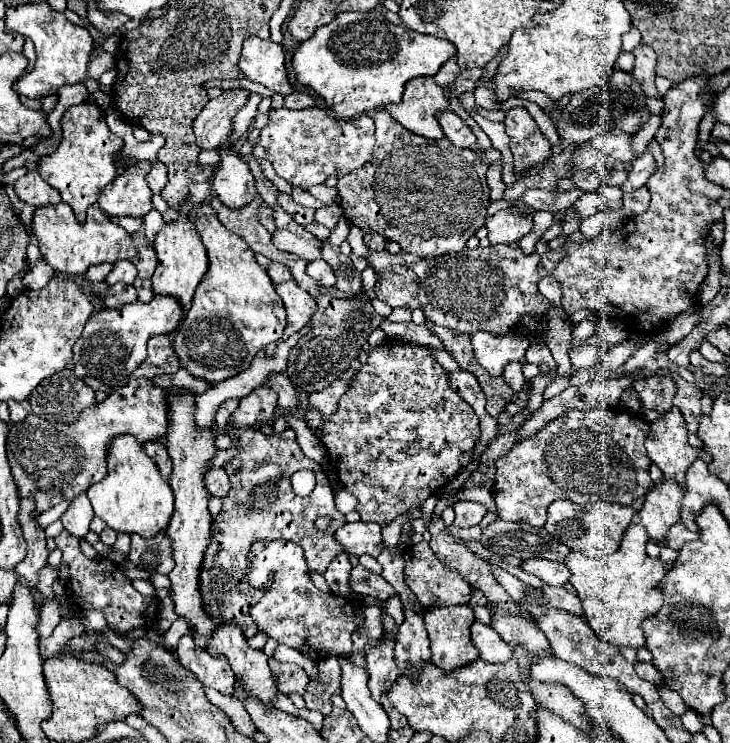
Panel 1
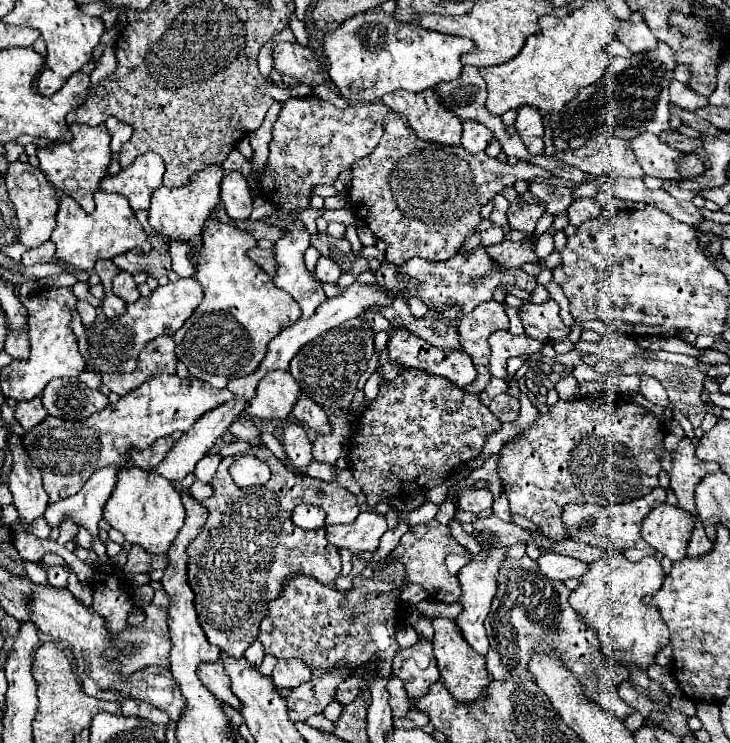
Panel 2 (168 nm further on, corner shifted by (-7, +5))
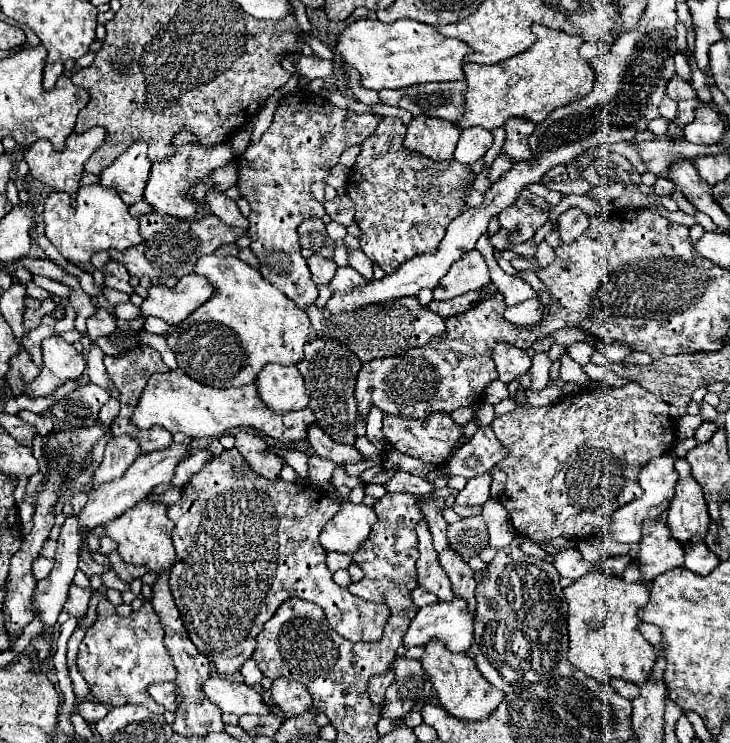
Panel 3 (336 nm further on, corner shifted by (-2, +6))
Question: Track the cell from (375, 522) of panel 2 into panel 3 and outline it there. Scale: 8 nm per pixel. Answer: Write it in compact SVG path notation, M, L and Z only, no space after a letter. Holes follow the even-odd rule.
M341 501L341 511L325 525L321 531L321 545L325 551L341 551L353 555L359 545L363 545L377 523L377 515L367 505L353 505L351 501Z

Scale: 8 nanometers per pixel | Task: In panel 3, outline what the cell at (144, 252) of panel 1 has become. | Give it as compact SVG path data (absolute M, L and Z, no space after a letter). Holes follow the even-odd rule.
M149 213L141 217L143 243L123 251L123 265L131 275L149 277L151 281L157 281L161 273L169 273L181 279L183 275L193 273L193 265L201 255L213 253L223 243L235 243L245 233L247 231L243 229L233 229L231 225L221 223L215 215L205 215L195 221L183 221L177 217Z

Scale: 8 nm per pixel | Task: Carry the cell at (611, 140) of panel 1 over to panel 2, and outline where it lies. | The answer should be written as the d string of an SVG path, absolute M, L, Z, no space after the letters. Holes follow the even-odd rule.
M642 134L642 138L634 138L632 150L648 176L656 176L662 180L680 178L678 160L682 158L682 152L660 142L656 134Z

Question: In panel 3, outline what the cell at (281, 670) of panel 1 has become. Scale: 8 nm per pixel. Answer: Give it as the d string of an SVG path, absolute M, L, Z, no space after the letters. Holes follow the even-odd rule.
M277 677L277 681L273 681L271 695L275 705L279 705L289 717L299 715L313 705L313 697L309 697L305 685L301 685L299 681L289 681L287 677Z

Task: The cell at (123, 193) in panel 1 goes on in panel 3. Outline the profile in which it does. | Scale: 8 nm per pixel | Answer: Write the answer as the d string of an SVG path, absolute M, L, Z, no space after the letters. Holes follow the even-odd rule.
M135 143L125 153L121 153L113 165L101 173L101 185L119 189L117 193L127 205L135 205L143 199L143 189L149 179L151 161L147 157L147 145Z

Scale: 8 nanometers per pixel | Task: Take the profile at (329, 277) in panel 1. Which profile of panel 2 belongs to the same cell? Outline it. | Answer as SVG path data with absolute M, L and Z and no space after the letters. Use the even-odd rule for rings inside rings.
M322 256L322 258L316 262L314 276L316 276L320 282L332 282L332 284L336 284L338 278L340 278L340 274L342 274L342 270L338 268L338 264L336 264L334 260Z

